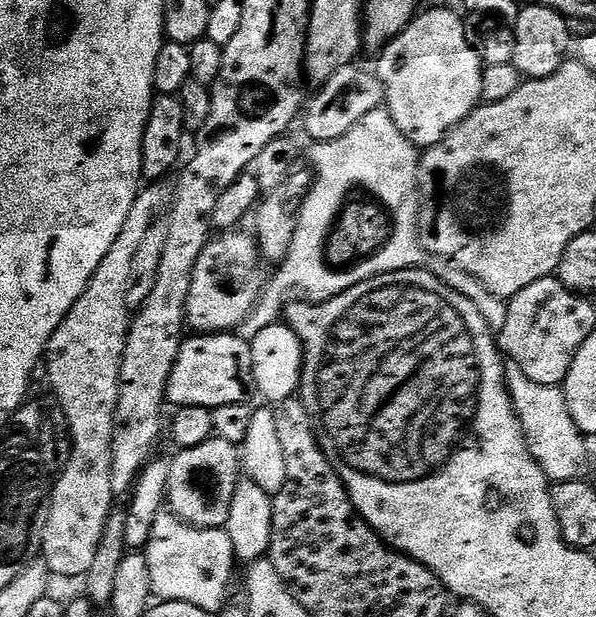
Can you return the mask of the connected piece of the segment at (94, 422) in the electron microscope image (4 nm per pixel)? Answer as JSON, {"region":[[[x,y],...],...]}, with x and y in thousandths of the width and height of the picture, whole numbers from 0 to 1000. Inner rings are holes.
{"region":[[[250,298],[232,313],[227,331],[220,331],[220,344],[213,344],[213,357],[206,357],[206,376],[200,376],[200,382],[193,382],[193,395],[186,395],[186,408],[180,408],[180,415],[173,415],[173,428],[166,428],[166,434],[159,441],[159,447],[146,460],[146,467],[139,473],[139,480],[133,480],[133,486],[119,499],[119,506],[112,506],[112,512],[106,519],[106,525],[99,525],[99,532],[86,545],[82,562],[76,566],[72,575],[72,593],[82,598],[82,619],[89,624],[89,632],[96,637],[92,645],[94,656],[106,661],[106,668],[116,682],[116,707],[122,712],[122,724],[119,726],[119,739],[112,746],[112,759],[104,768],[94,770],[92,780],[86,788],[86,806],[82,809],[82,841],[79,854],[74,856],[74,875],[70,878],[70,900],[74,911],[81,917],[84,927],[92,932],[106,932],[119,937],[136,937],[153,921],[153,912],[159,908],[159,891],[164,888],[166,875],[176,861],[178,843],[183,840],[185,830],[193,825],[193,809],[186,797],[186,720],[190,718],[190,682],[193,681],[193,655],[200,642],[200,609],[203,608],[203,579],[210,569],[210,548],[216,543],[216,524],[220,520],[220,504],[213,493],[213,454],[220,454],[220,426],[227,408],[233,404],[233,394],[245,386],[247,376],[265,358],[270,332],[279,332],[280,314],[268,308],[268,300]]]}

